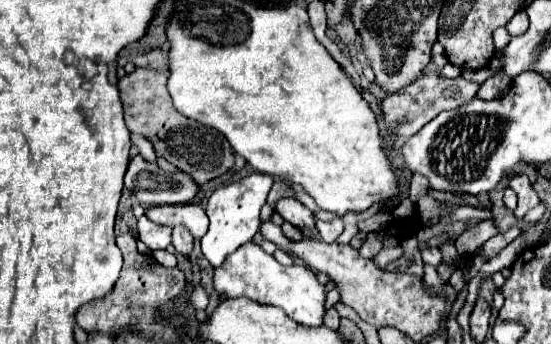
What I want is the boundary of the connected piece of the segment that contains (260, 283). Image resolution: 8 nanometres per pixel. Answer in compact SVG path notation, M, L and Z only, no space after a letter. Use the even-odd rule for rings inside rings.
M249 241L243 243L235 253L231 253L221 267L215 269L213 277L215 291L219 297L235 299L235 297L247 297L265 305L275 305L283 309L295 323L301 325L321 325L323 313L325 313L325 285L321 285L315 279L315 273L309 267L303 265L291 265L283 267L275 261L273 255L267 255L257 243Z

